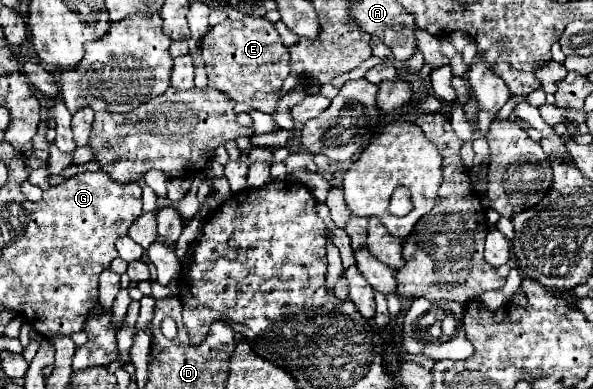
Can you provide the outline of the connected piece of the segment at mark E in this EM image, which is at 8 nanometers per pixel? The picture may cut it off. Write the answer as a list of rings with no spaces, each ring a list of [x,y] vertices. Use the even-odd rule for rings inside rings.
[[[246,16],[242,20],[230,20],[216,24],[202,38],[202,58],[208,74],[208,86],[224,92],[238,110],[260,110],[266,114],[276,112],[278,92],[282,82],[290,74],[288,52],[282,44],[274,24],[266,18]]]

